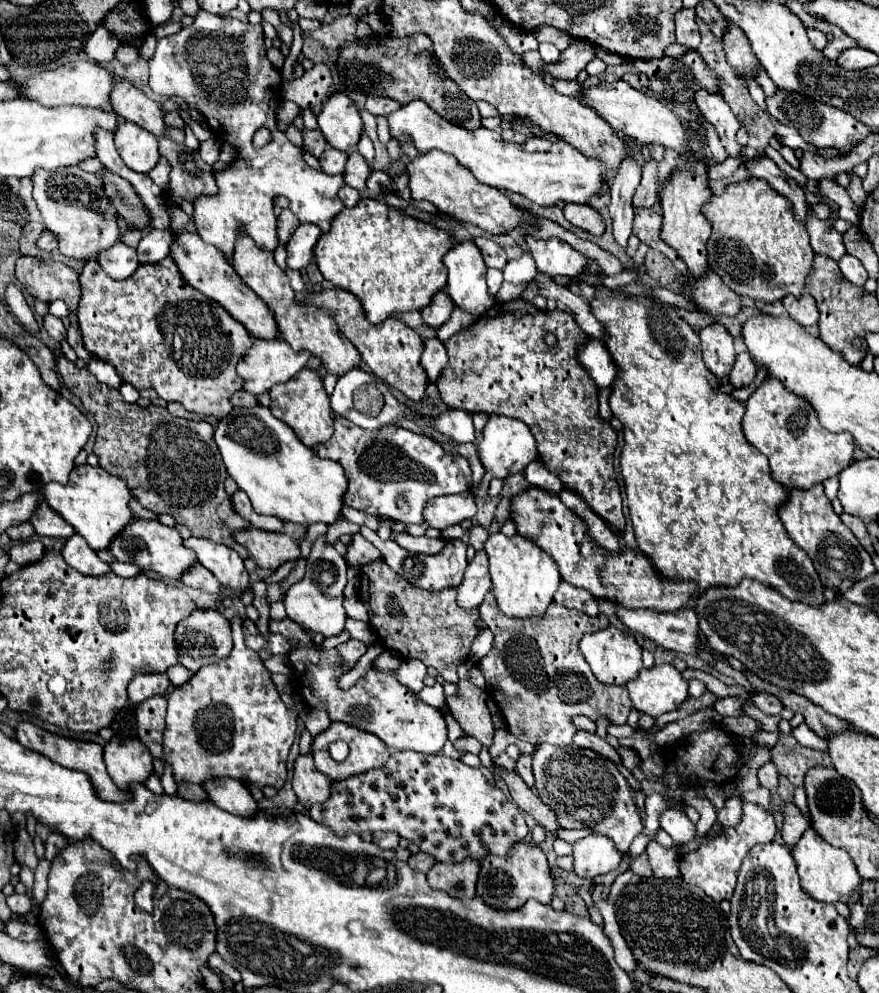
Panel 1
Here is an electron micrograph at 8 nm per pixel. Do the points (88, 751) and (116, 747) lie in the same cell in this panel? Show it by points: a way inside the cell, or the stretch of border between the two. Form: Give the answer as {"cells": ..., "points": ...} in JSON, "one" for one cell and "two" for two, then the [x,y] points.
{"cells":"two","points":[[104,747],[103,758],[110,779],[119,788],[127,790]]}

